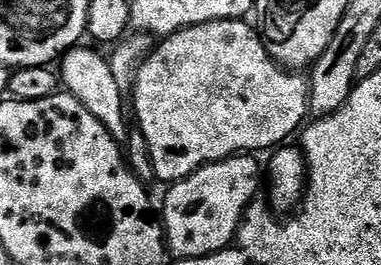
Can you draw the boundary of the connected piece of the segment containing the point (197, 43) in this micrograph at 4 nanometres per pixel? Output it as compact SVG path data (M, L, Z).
M224 19L184 28L164 36L137 68L131 111L137 114L136 126L146 138L156 178L165 185L178 183L208 163L276 149L302 130L309 115L308 78L280 67L267 53L264 39L247 24L245 19Z

